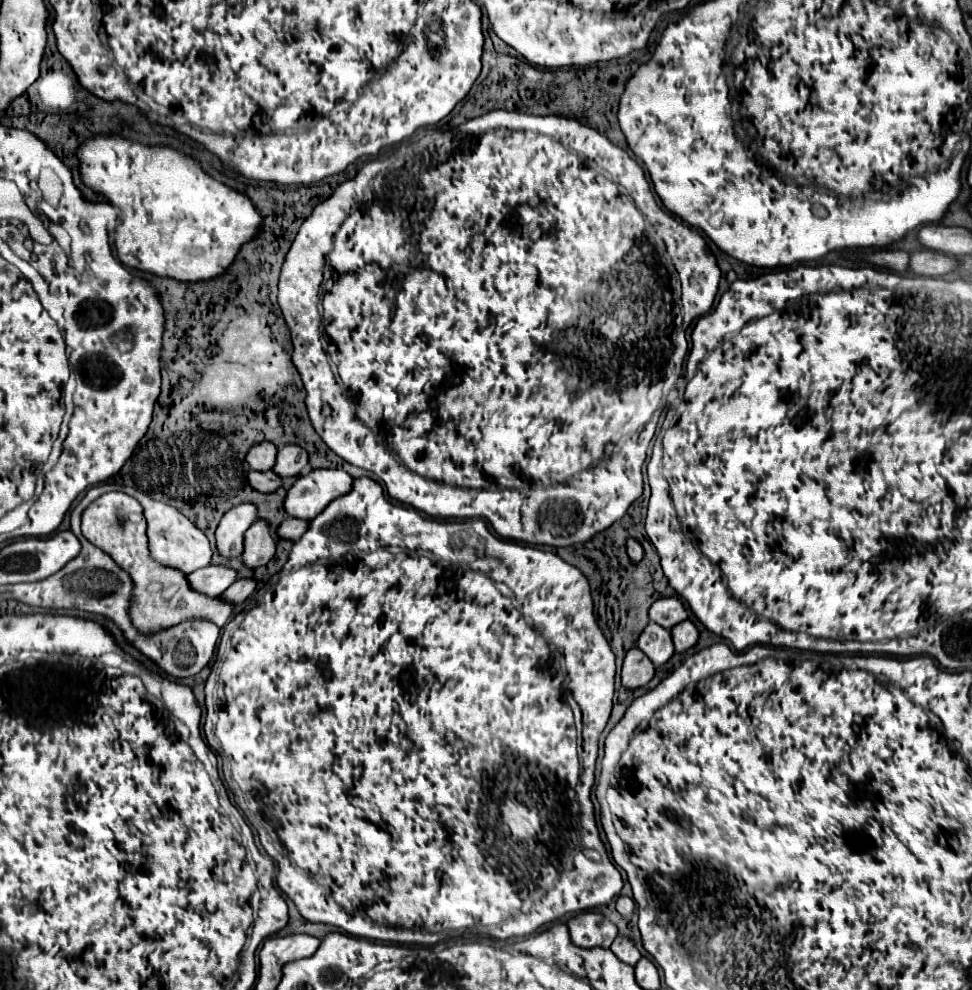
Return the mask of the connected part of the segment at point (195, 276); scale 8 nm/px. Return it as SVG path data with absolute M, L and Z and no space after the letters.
M96 136L82 144L78 158L84 184L102 192L118 208L116 248L120 260L128 266L186 282L208 280L222 274L236 258L240 246L260 230L260 214L244 194L210 178L194 158L172 148L148 148L120 136Z

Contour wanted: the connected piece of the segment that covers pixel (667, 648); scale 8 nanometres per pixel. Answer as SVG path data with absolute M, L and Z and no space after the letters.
M650 622L638 638L638 648L646 652L646 656L652 660L654 666L660 666L668 662L674 654L672 634L670 630L664 630L656 622Z

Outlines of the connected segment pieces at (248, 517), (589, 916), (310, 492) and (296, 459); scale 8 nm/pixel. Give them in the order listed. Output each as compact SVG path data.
M240 504L226 512L216 528L216 544L222 556L234 558L244 552L244 534L256 522L258 508L256 504Z
M580 912L568 920L570 936L576 946L610 948L618 936L618 928L598 912Z
M312 470L302 474L296 484L288 490L284 500L288 516L312 520L322 512L332 500L348 494L352 490L354 478L344 470Z
M286 444L276 456L276 466L272 468L280 476L298 476L308 466L308 452L296 444Z

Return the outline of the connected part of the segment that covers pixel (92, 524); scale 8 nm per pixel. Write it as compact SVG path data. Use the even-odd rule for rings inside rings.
M108 492L96 498L82 514L82 534L94 546L108 552L124 570L130 572L136 584L136 590L132 594L132 620L136 622L136 628L160 630L192 616L206 616L222 628L230 620L234 612L234 602L228 602L222 596L206 596L202 592L192 590L184 572L152 560L148 550L146 518L136 498L124 492ZM132 518L136 522L132 522Z

